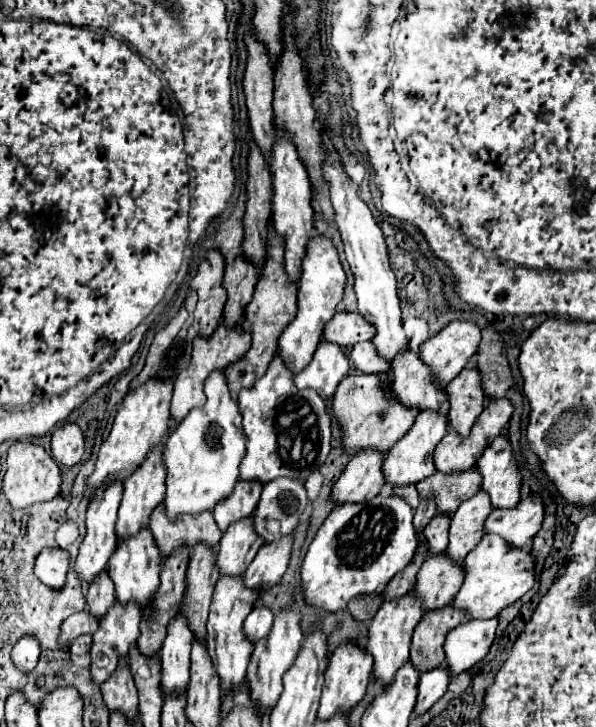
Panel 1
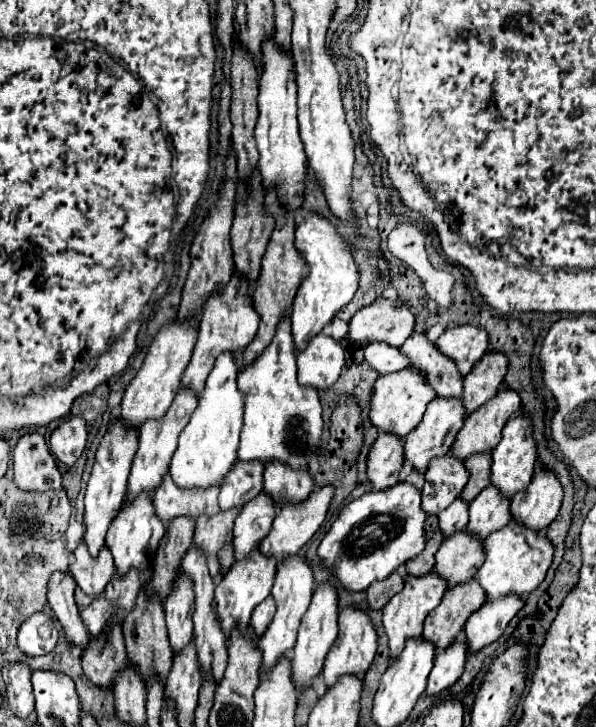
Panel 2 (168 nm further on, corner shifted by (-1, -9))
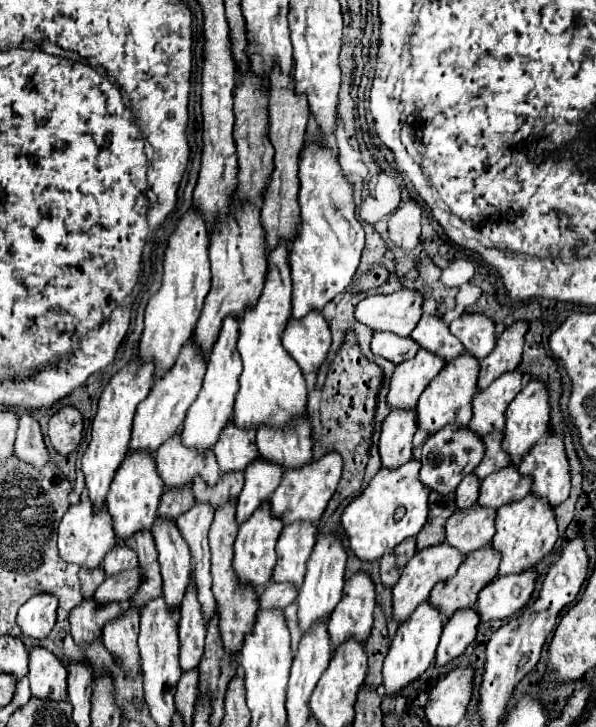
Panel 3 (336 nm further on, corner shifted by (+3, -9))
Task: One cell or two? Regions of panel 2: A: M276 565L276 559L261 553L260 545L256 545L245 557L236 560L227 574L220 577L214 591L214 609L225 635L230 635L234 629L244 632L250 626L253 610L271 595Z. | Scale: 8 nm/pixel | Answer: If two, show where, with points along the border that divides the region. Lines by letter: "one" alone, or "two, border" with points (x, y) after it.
A: one

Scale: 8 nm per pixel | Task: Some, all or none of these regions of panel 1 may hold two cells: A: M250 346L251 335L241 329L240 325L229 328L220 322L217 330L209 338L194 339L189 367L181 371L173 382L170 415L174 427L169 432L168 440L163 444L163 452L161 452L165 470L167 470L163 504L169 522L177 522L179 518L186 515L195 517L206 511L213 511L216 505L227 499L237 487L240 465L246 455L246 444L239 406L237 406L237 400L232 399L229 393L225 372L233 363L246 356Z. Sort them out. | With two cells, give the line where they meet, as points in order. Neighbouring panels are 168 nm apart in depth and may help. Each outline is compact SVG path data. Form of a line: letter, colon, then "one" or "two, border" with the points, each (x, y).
A: two, border (224, 372), (215, 370), (205, 380), (203, 385), (205, 402), (191, 410), (174, 425)

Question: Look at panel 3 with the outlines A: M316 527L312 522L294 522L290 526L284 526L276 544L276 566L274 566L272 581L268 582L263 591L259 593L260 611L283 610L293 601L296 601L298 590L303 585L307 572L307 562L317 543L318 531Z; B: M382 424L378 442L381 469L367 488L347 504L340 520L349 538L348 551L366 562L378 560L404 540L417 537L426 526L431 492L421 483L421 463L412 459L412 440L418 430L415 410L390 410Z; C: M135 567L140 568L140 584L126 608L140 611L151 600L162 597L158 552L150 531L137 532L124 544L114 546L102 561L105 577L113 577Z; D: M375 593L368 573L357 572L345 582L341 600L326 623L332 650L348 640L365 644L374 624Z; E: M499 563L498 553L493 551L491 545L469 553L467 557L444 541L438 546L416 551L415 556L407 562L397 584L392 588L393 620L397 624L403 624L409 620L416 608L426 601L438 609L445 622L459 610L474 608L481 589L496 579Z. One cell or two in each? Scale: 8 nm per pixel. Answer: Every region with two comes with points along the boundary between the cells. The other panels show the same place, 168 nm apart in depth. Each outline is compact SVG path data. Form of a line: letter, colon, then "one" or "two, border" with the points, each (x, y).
A: two, border (272, 581), (288, 582), (297, 591)
B: two, border (411, 459), (397, 467), (381, 469)
C: two, border (122, 544), (134, 551), (138, 566)
D: one
E: two, border (464, 557), (451, 577), (444, 581), (439, 581), (432, 588), (429, 592), (428, 600)

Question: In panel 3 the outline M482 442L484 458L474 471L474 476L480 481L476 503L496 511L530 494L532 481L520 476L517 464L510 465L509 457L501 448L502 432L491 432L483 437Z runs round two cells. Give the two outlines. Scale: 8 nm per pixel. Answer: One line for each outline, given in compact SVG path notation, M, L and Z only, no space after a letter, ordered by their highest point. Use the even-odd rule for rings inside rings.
M491 432L483 437L482 442L485 446L484 458L474 471L474 476L478 476L479 481L510 465L509 457L501 448L502 432Z
M517 464L507 465L506 468L493 472L480 481L479 497L476 503L483 508L495 511L513 501L522 500L530 494L532 481L523 478L517 470Z

